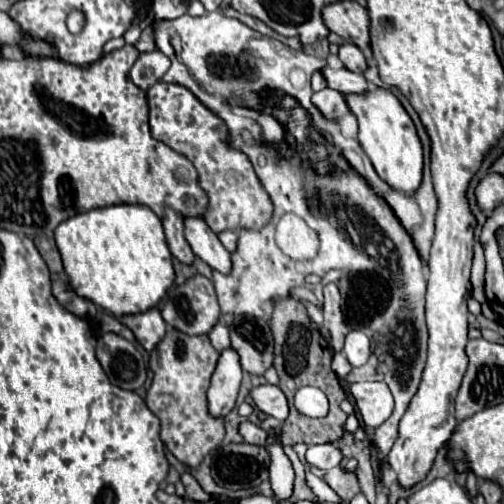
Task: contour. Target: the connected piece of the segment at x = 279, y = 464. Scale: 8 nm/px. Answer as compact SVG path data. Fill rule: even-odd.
M270 434L270 444L268 444L268 452L270 452L270 482L274 488L274 494L278 500L288 500L292 494L292 484L294 484L294 470L290 460L286 458L282 444L278 440L278 436Z

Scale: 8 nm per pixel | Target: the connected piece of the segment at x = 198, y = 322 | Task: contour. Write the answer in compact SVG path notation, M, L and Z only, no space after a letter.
M194 274L182 286L172 290L162 308L162 318L172 328L190 336L208 334L220 318L214 284L206 276Z

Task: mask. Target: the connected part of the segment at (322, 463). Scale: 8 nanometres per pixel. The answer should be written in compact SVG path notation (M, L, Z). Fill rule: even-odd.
M316 444L316 446L310 446L306 452L306 460L312 466L322 468L322 470L338 466L342 462L342 458L344 458L344 454L338 448L338 444Z

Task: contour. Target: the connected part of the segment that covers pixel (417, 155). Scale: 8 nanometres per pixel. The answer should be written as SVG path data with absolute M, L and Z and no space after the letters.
M386 88L366 90L362 94L344 94L344 98L350 112L358 120L358 142L378 176L392 188L406 194L414 192L422 182L422 144L408 112L402 108L398 98Z

